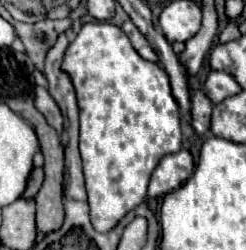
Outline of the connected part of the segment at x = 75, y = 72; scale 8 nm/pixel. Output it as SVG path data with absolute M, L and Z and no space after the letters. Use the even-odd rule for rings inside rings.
M87 22L69 44L61 66L77 92L81 110L81 136L79 150L83 158L83 172L87 184L87 196L91 206L91 222L97 232L109 232L117 222L147 196L149 176L159 164L161 156L181 150L181 124L179 104L175 102L169 86L169 76L155 62L143 60L125 32L111 22Z

